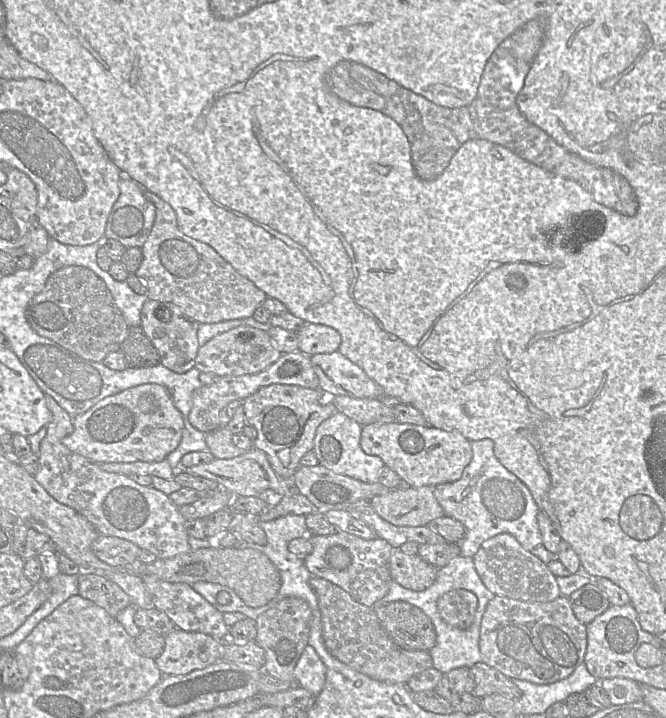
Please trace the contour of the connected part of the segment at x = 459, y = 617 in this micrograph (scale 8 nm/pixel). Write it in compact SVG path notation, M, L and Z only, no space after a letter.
M466 589L448 591L437 602L441 618L450 626L463 630L472 625L477 605L476 595Z

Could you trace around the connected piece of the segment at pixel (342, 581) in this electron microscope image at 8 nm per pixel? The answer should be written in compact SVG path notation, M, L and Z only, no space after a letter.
M344 531L328 536L310 536L312 552L304 559L310 573L338 585L356 602L372 607L384 597L393 581L389 560L394 548L379 537L365 540Z

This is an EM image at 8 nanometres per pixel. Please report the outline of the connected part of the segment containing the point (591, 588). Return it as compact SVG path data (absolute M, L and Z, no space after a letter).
M590 582L569 596L570 606L576 618L585 625L592 622L611 605L606 594Z

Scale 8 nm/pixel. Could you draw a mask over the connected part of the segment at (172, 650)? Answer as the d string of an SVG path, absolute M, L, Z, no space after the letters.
M175 628L165 636L164 650L155 662L163 676L186 675L221 660L222 646L210 635Z

